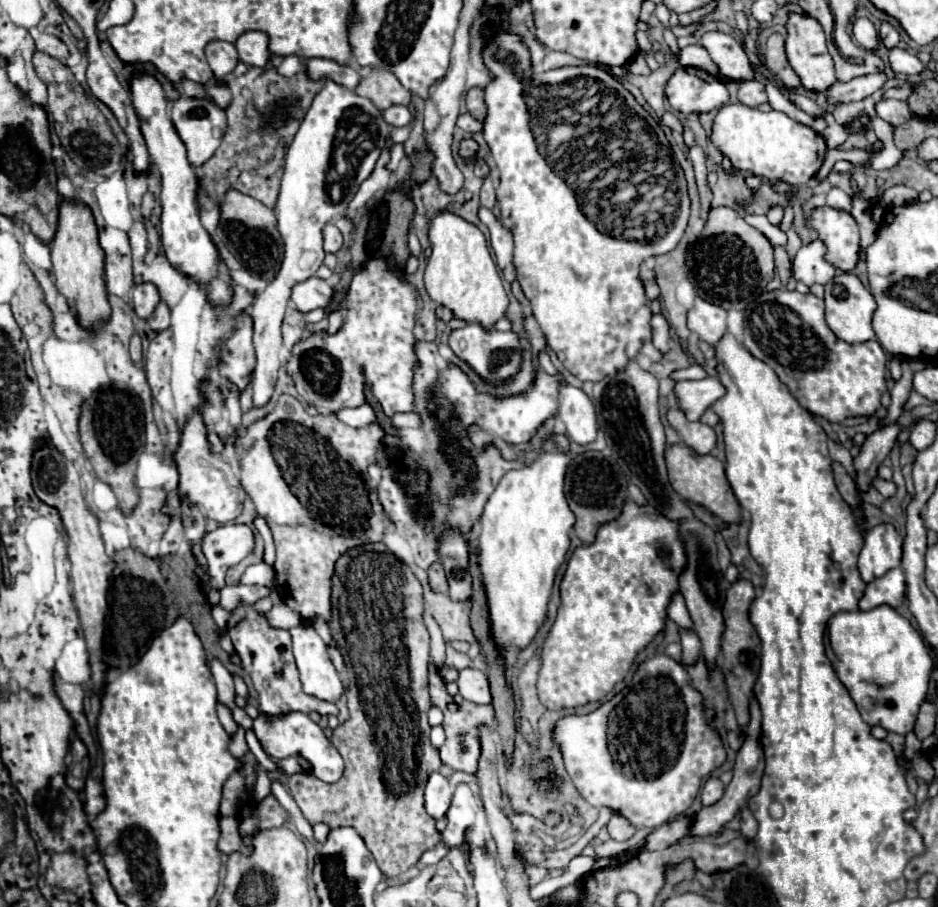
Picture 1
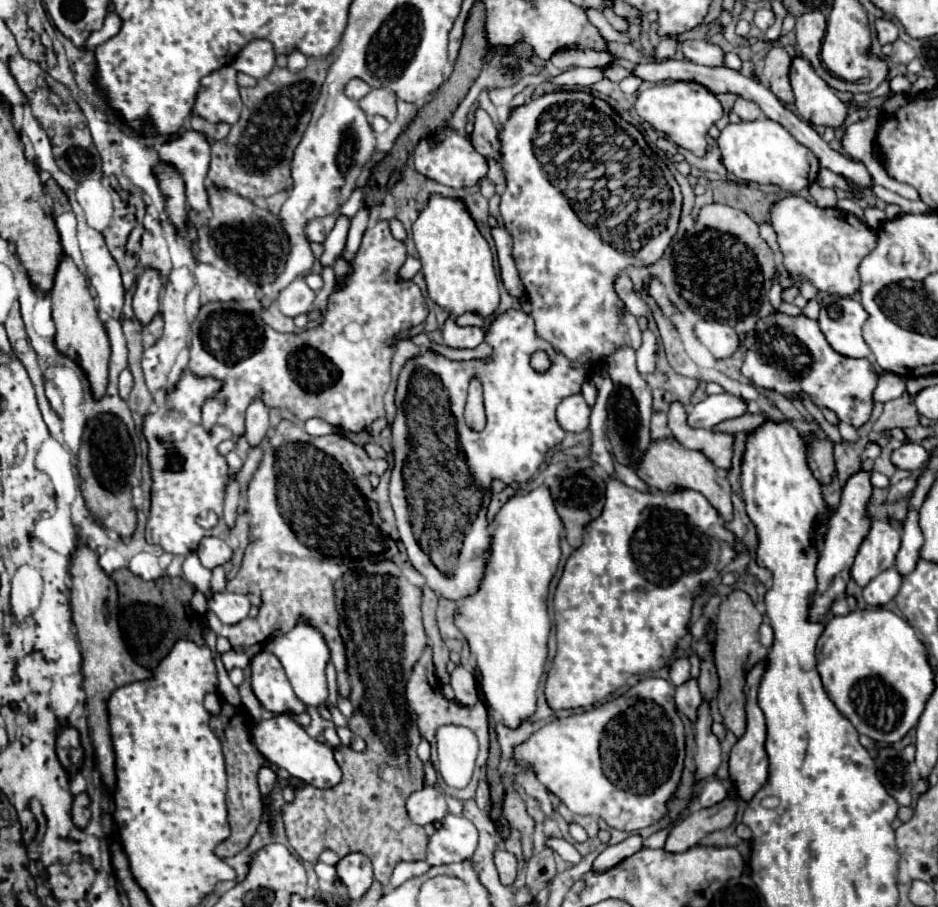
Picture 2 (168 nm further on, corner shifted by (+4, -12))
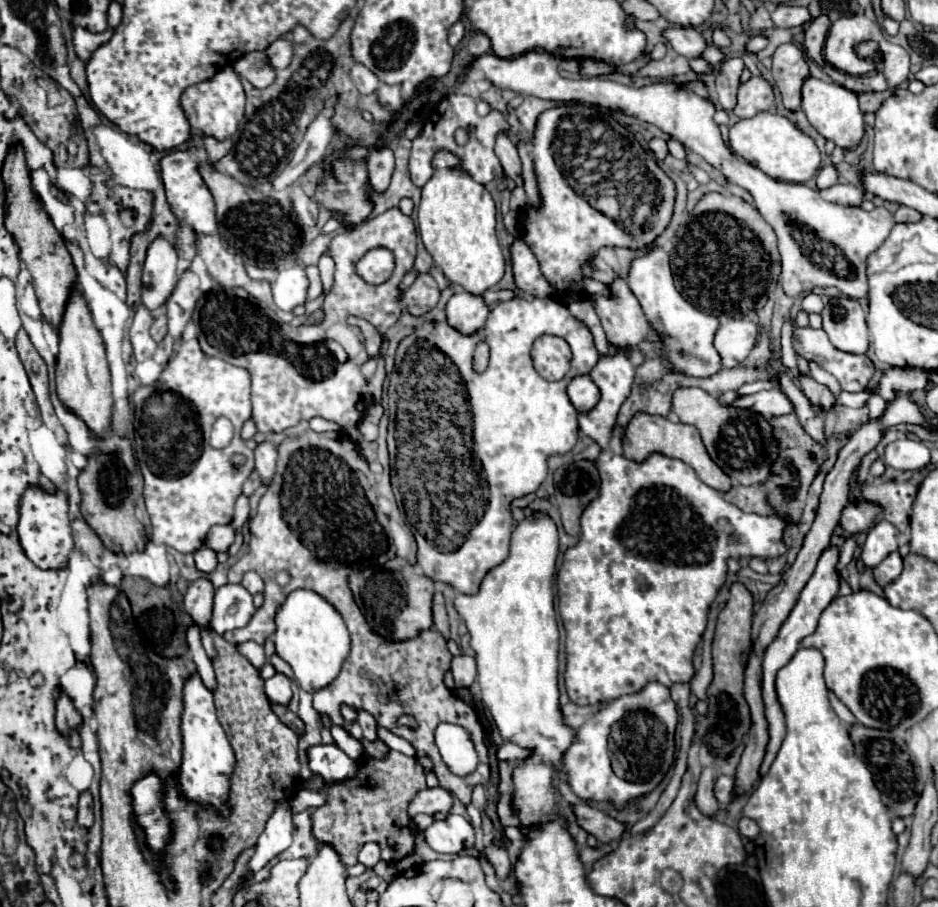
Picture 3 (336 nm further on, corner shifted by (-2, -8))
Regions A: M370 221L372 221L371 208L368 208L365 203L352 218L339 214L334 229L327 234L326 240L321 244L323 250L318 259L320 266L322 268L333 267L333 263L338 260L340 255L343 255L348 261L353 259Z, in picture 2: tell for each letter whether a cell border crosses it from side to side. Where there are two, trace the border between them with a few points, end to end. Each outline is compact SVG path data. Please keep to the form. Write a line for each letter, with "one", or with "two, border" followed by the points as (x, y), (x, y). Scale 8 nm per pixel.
A: two, border (349, 218), (345, 245), (341, 254)

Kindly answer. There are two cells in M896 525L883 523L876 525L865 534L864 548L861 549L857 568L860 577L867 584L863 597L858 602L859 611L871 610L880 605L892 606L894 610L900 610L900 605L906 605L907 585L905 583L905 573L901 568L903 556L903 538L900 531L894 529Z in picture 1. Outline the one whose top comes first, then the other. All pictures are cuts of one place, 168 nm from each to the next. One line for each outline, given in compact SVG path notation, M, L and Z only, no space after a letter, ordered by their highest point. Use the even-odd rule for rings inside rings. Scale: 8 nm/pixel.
M883 523L865 534L864 548L861 549L857 568L866 584L882 577L890 569L901 568L904 535L901 531L898 535L895 527L894 524Z
M902 568L890 569L888 573L867 583L863 597L858 602L859 611L871 610L880 605L900 610L906 605L907 585Z

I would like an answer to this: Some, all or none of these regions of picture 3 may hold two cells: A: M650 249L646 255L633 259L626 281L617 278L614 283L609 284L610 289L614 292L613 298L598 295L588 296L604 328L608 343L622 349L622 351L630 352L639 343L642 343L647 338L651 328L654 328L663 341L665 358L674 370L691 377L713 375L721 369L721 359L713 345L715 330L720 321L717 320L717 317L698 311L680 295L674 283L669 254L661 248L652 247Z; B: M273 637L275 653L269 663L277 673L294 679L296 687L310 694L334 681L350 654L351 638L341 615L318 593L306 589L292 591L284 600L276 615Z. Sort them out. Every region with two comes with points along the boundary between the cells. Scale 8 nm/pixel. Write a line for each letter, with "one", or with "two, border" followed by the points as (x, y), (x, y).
A: two, border (626, 281), (639, 304), (651, 327)
B: two, border (275, 653), (291, 668), (294, 678)

